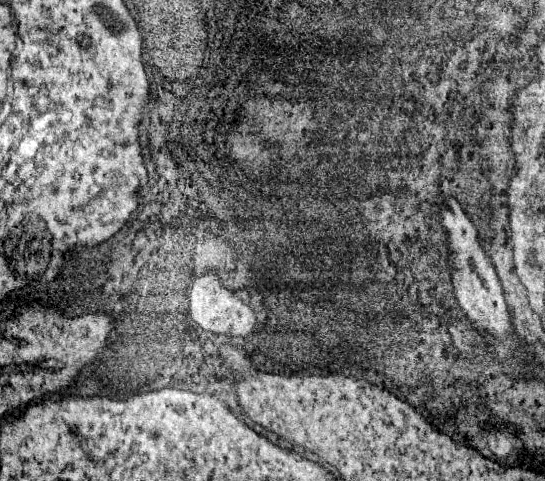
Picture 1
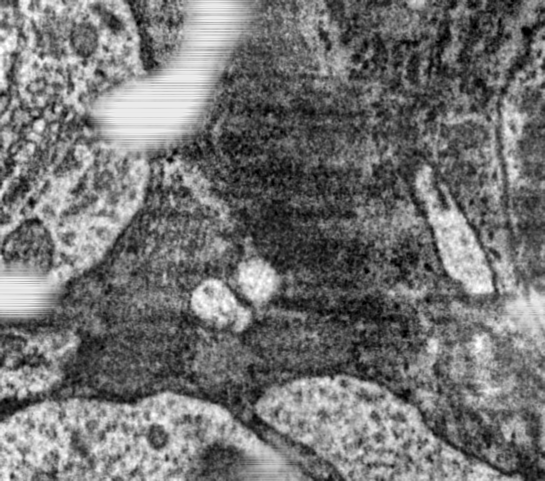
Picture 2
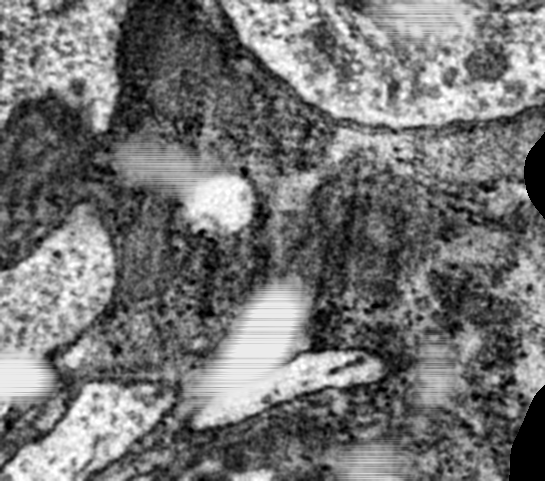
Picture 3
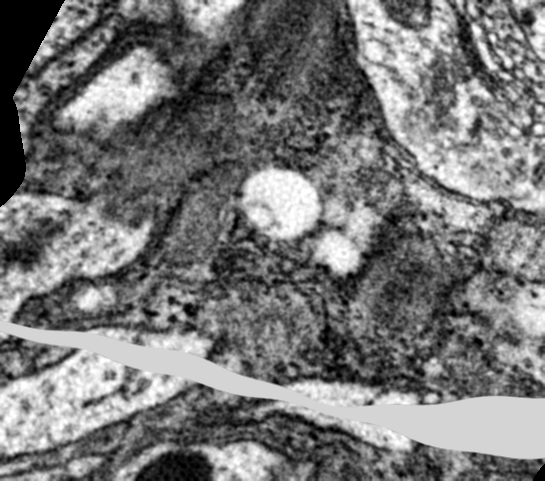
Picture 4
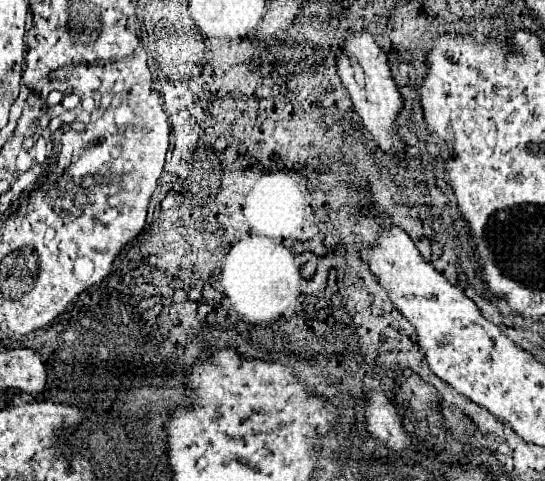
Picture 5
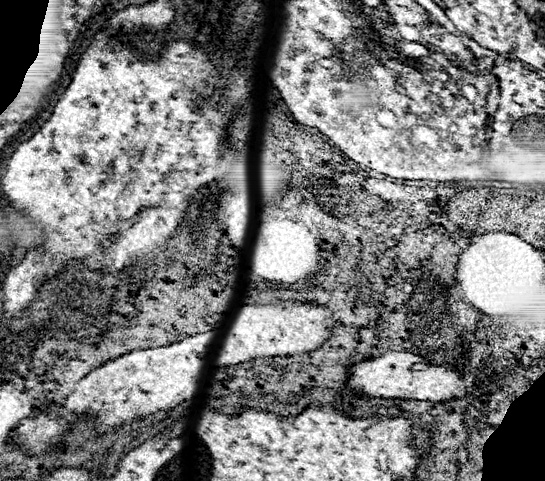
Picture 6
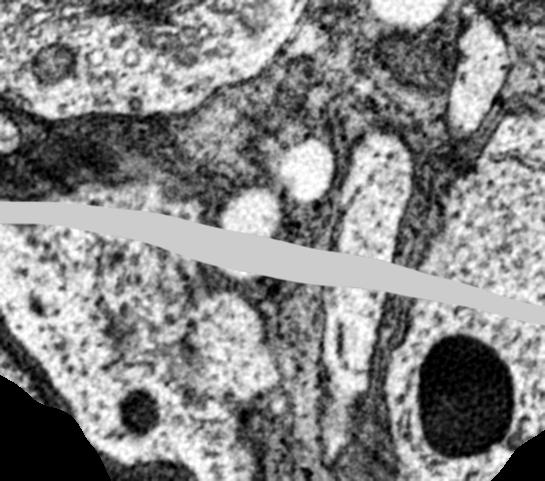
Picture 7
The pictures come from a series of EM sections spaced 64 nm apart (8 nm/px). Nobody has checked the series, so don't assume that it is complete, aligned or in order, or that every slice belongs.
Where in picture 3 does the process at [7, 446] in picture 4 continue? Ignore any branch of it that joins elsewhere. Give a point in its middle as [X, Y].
[104, 418]

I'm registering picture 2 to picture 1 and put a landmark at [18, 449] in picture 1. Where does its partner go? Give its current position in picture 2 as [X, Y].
[18, 449]

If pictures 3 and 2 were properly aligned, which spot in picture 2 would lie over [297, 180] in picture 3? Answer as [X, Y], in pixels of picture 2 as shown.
[223, 206]

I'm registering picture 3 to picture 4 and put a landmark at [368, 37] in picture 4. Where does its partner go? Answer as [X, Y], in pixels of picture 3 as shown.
[244, 22]

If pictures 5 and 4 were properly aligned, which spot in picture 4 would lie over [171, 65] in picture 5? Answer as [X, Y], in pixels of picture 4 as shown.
[509, 232]

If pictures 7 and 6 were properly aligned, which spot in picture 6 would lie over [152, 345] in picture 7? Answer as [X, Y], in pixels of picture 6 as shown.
[130, 174]

